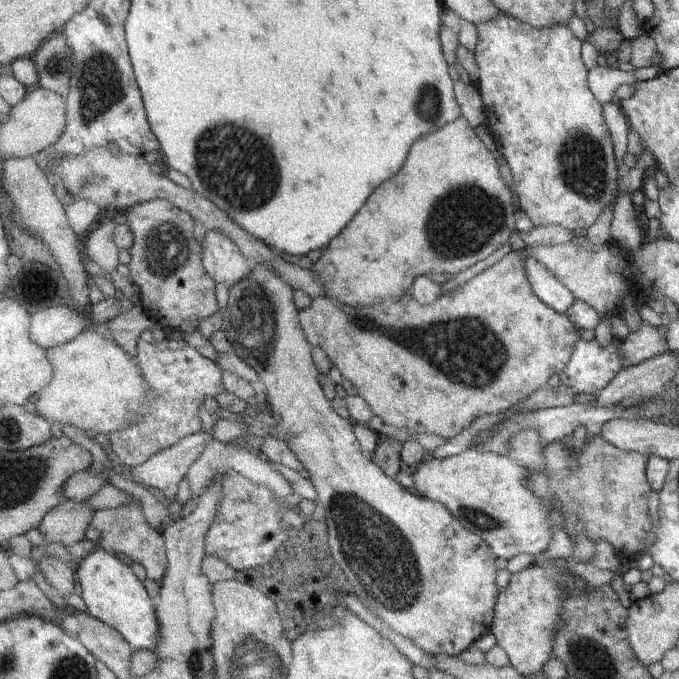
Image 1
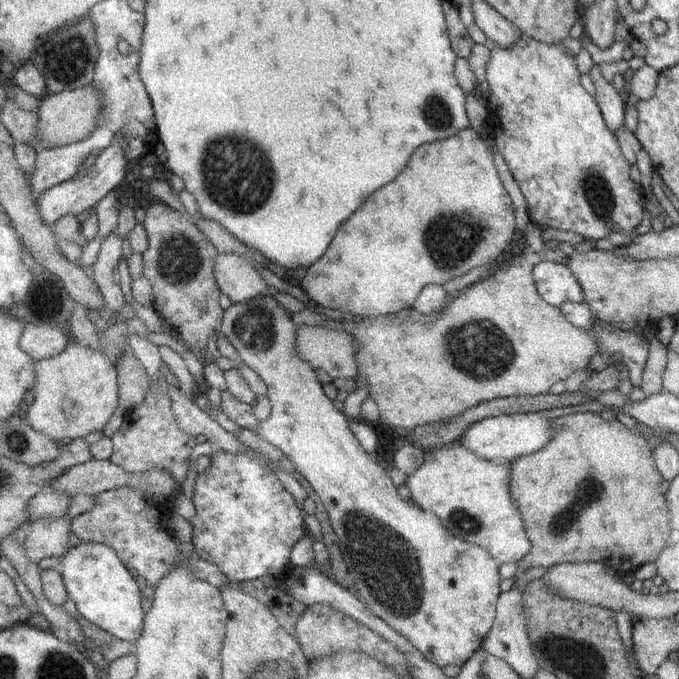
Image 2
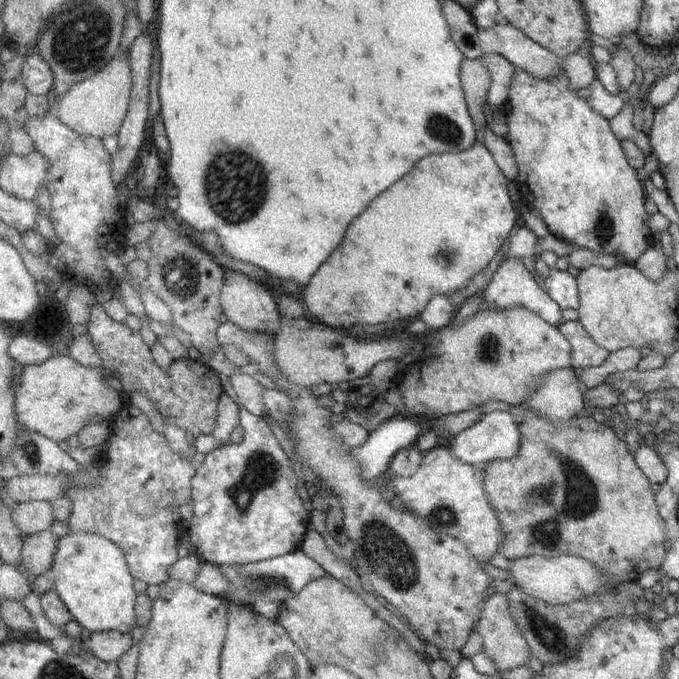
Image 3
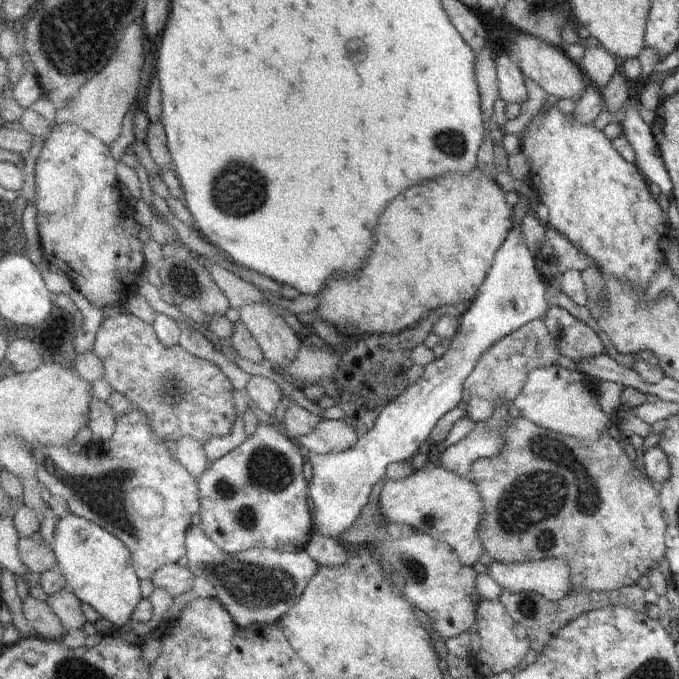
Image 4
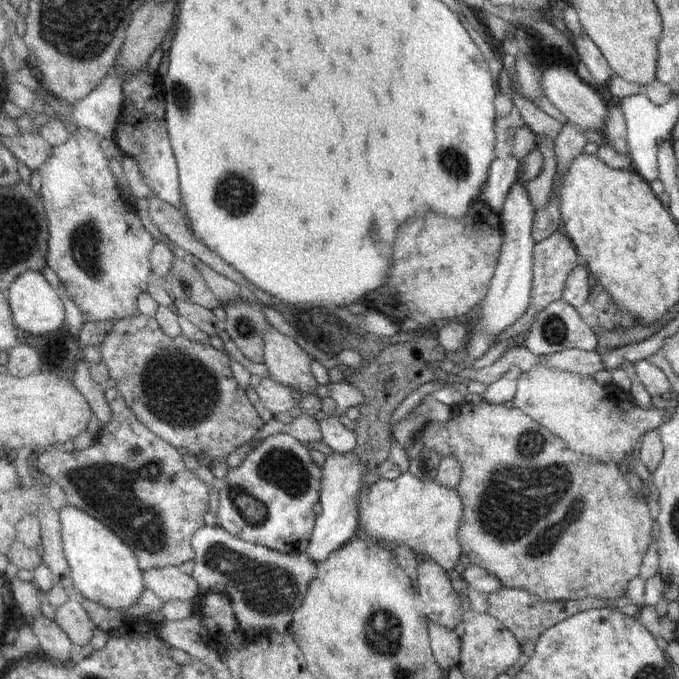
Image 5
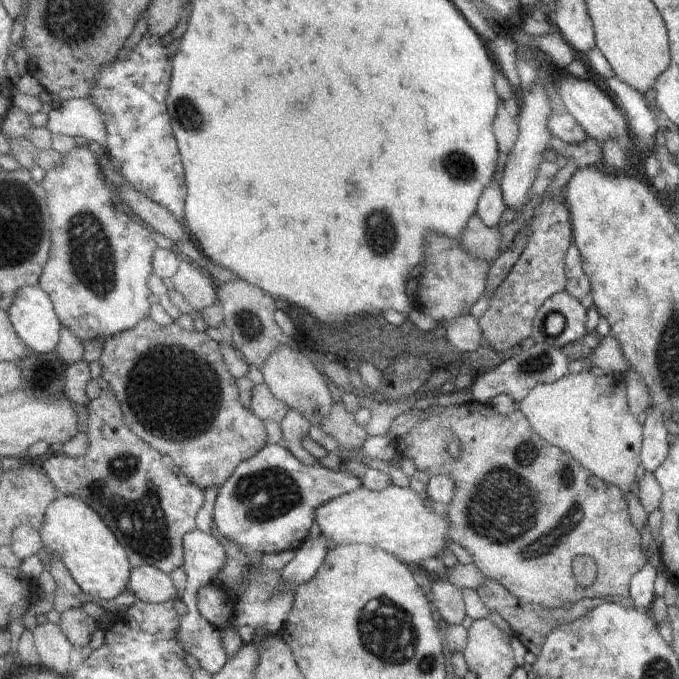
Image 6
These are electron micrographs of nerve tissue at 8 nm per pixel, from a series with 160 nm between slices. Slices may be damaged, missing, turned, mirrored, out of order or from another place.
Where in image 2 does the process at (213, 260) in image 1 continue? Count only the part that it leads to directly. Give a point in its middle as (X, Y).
(238, 278)

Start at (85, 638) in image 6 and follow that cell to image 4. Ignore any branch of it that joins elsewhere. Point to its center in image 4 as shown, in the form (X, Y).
(66, 605)

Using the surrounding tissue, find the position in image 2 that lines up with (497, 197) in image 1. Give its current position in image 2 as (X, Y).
(495, 197)

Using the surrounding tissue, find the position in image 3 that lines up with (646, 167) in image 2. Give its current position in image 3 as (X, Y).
(649, 175)

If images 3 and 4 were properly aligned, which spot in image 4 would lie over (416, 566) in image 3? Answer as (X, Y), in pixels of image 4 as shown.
(423, 568)

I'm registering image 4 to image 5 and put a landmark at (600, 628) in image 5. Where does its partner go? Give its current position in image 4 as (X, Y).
(607, 623)

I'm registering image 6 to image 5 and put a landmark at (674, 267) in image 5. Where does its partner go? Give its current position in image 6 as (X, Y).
(671, 262)

